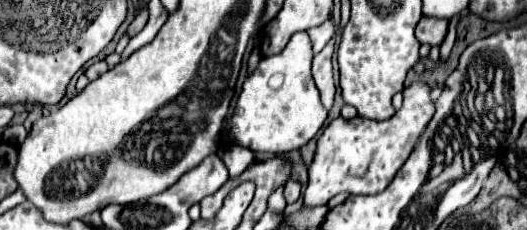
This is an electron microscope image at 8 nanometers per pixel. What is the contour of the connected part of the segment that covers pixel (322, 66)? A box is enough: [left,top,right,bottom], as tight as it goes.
[313,34,336,109]

